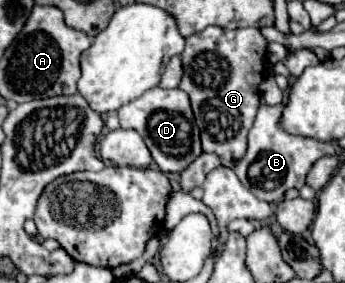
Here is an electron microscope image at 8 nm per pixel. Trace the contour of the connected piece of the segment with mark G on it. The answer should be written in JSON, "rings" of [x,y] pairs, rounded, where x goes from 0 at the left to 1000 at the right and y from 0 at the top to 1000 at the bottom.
{"rings":[[[603,92],[539,134],[528,184],[533,261],[516,311],[551,339],[591,537],[620,537],[649,572],[696,565],[713,537],[713,473],[754,375],[748,304],[765,276],[771,155],[748,99],[649,106]]]}

